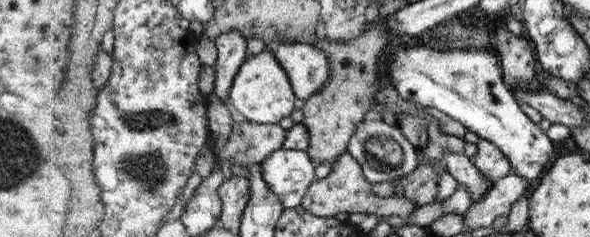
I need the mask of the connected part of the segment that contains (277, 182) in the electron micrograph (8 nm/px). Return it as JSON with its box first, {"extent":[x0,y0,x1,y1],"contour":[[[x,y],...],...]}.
{"extent":[261,147,316,209],"contour":[[[286,147],[274,152],[261,165],[266,181],[283,199],[288,209],[300,206],[307,190],[316,180],[315,162],[307,150]]]}

